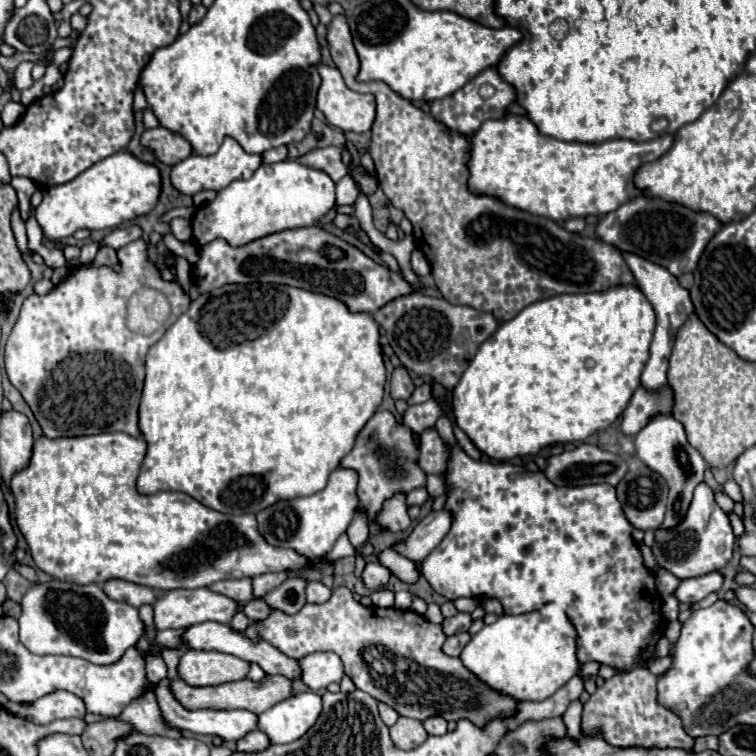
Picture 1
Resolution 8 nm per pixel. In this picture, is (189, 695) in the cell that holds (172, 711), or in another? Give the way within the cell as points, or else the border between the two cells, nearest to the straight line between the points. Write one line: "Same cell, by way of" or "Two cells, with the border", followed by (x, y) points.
Two cells, with the border (169, 679), (168, 688), (186, 710), (244, 709), (258, 715)

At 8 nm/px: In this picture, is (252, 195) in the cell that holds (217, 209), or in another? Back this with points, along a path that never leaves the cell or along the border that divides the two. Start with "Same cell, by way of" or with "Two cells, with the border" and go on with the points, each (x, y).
Same cell, by way of (235, 200)

